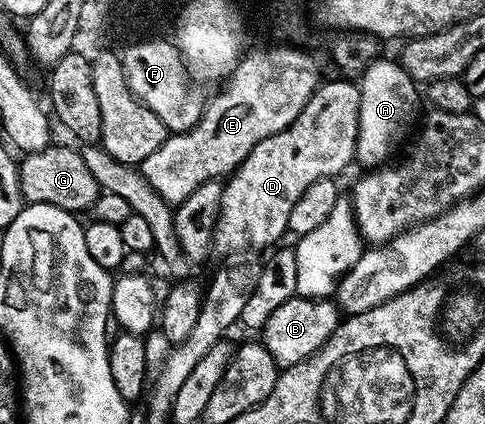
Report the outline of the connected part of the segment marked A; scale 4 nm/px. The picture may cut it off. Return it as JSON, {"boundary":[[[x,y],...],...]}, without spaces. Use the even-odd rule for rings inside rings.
{"boundary":[[[378,59],[372,66],[365,71],[358,79],[360,90],[360,114],[358,115],[358,139],[356,140],[357,162],[368,165],[364,167],[379,167],[393,156],[392,152],[400,145],[400,140],[408,133],[408,128],[412,125],[412,120],[416,117],[416,89],[417,82],[405,72],[402,65],[395,60],[384,61]]]}

